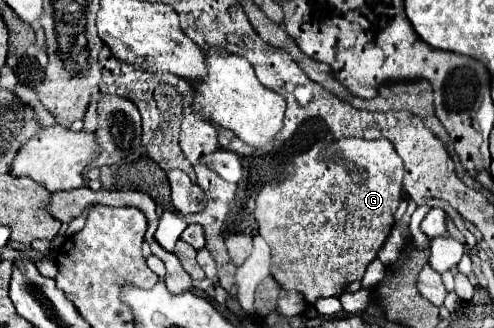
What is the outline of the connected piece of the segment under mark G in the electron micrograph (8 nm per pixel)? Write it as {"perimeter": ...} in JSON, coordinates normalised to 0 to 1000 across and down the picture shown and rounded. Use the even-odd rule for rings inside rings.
{"perimeter":[[[690,421],[690,427],[674,427],[674,433],[642,433],[630,457],[605,470],[593,488],[593,524],[565,561],[536,561],[524,591],[520,591],[520,628],[516,628],[516,671],[524,683],[524,713],[532,720],[532,732],[549,750],[549,841],[565,860],[565,872],[573,884],[601,884],[605,896],[613,896],[621,927],[638,927],[638,915],[658,909],[658,902],[678,902],[694,872],[731,854],[739,835],[739,817],[747,811],[751,793],[763,787],[767,756],[779,744],[800,671],[796,652],[812,616],[812,549],[816,549],[816,488],[808,482],[808,470],[800,463],[796,439],[779,421],[771,427],[735,427],[735,421]]]}

